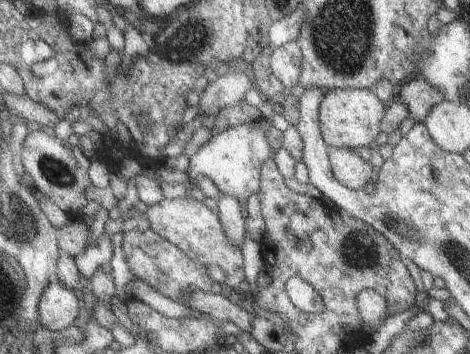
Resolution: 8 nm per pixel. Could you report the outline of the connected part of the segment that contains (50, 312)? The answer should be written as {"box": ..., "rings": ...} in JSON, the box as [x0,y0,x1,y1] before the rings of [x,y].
{"box":[39,281,80,332],"rings":[[[54,281],[44,293],[39,304],[39,318],[42,326],[58,332],[76,324],[80,316],[80,298],[64,283]]]}

